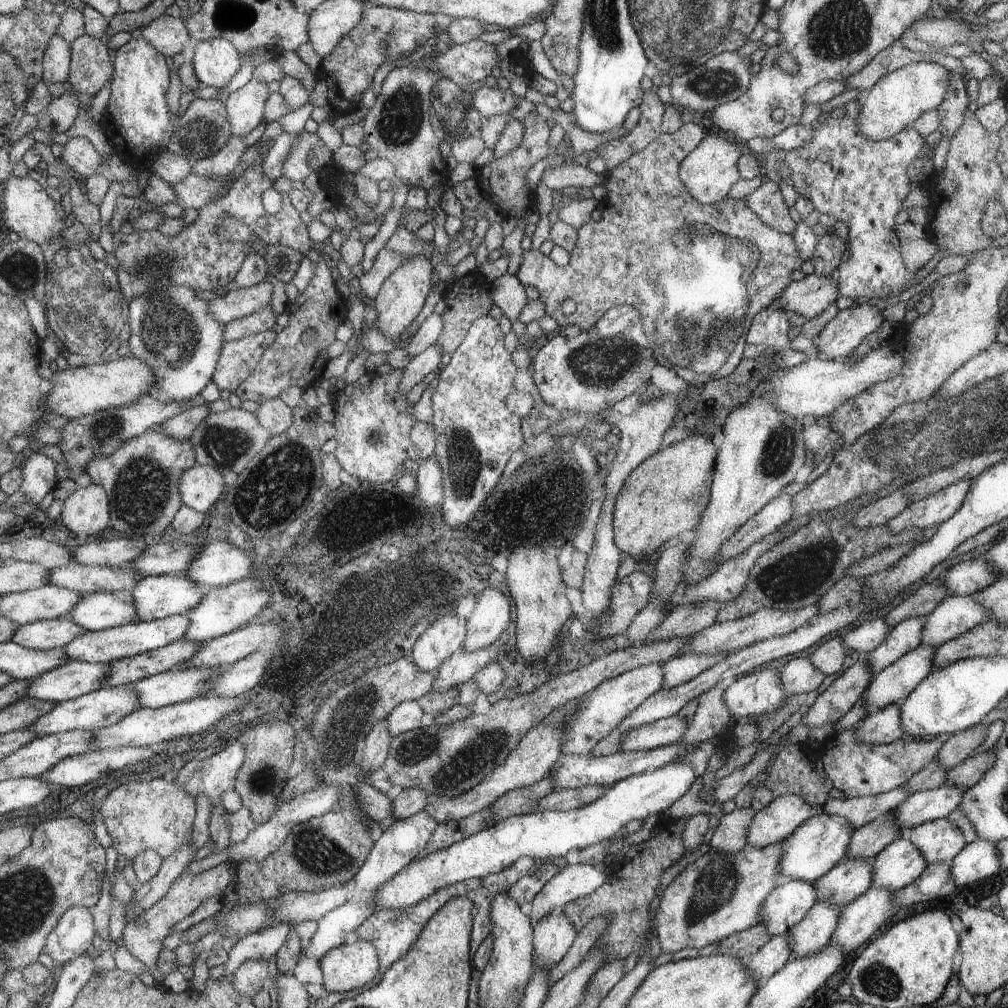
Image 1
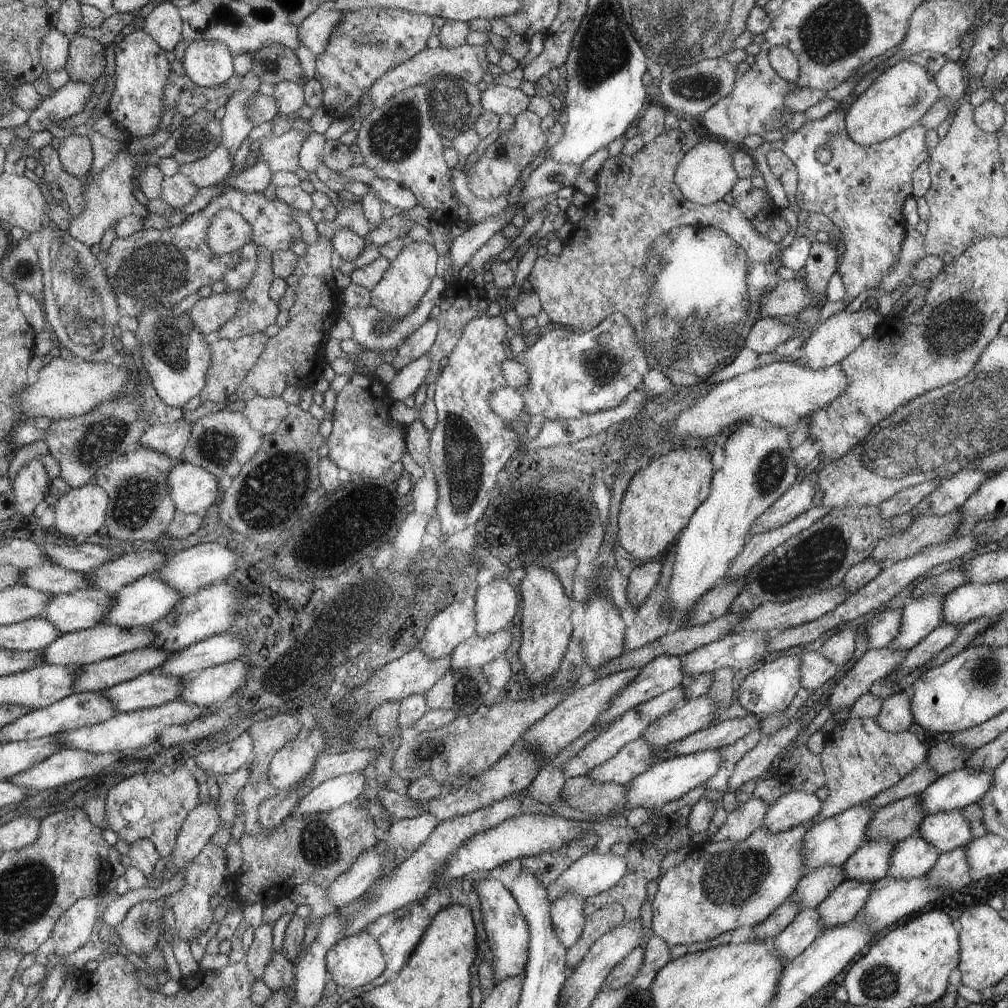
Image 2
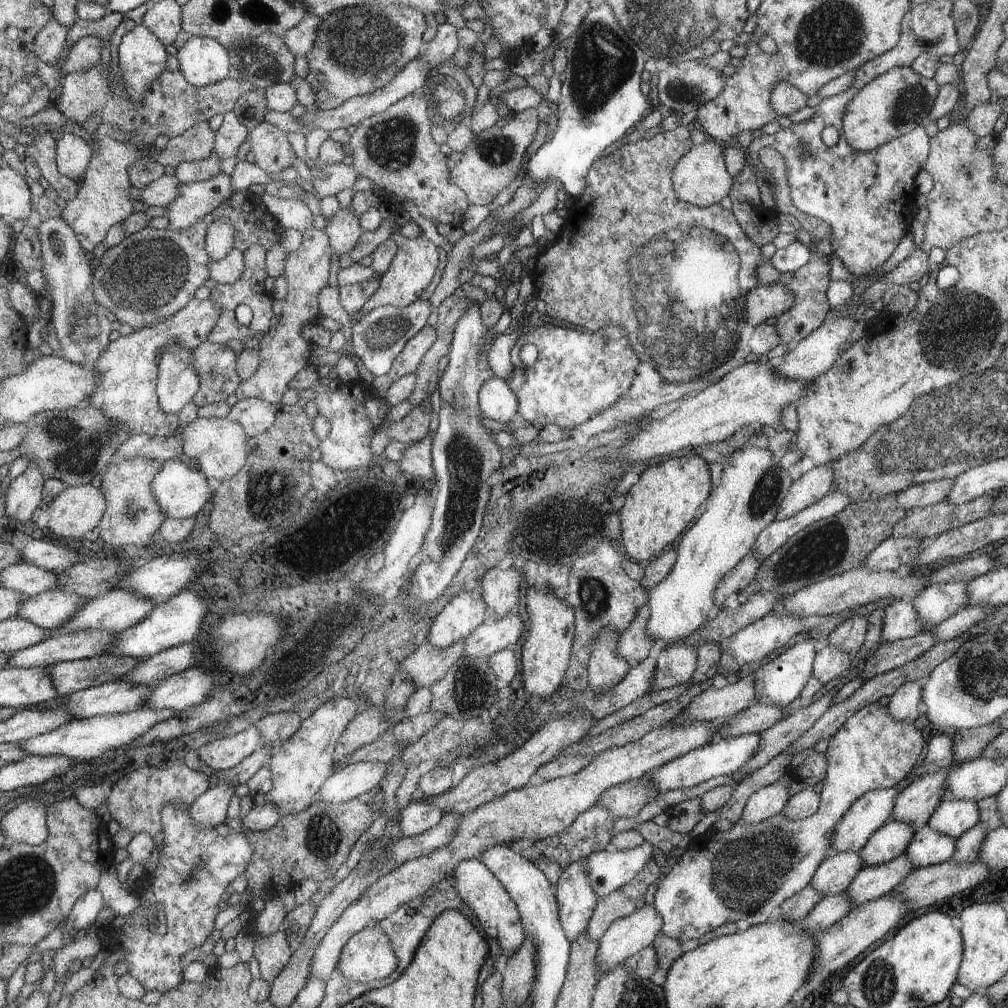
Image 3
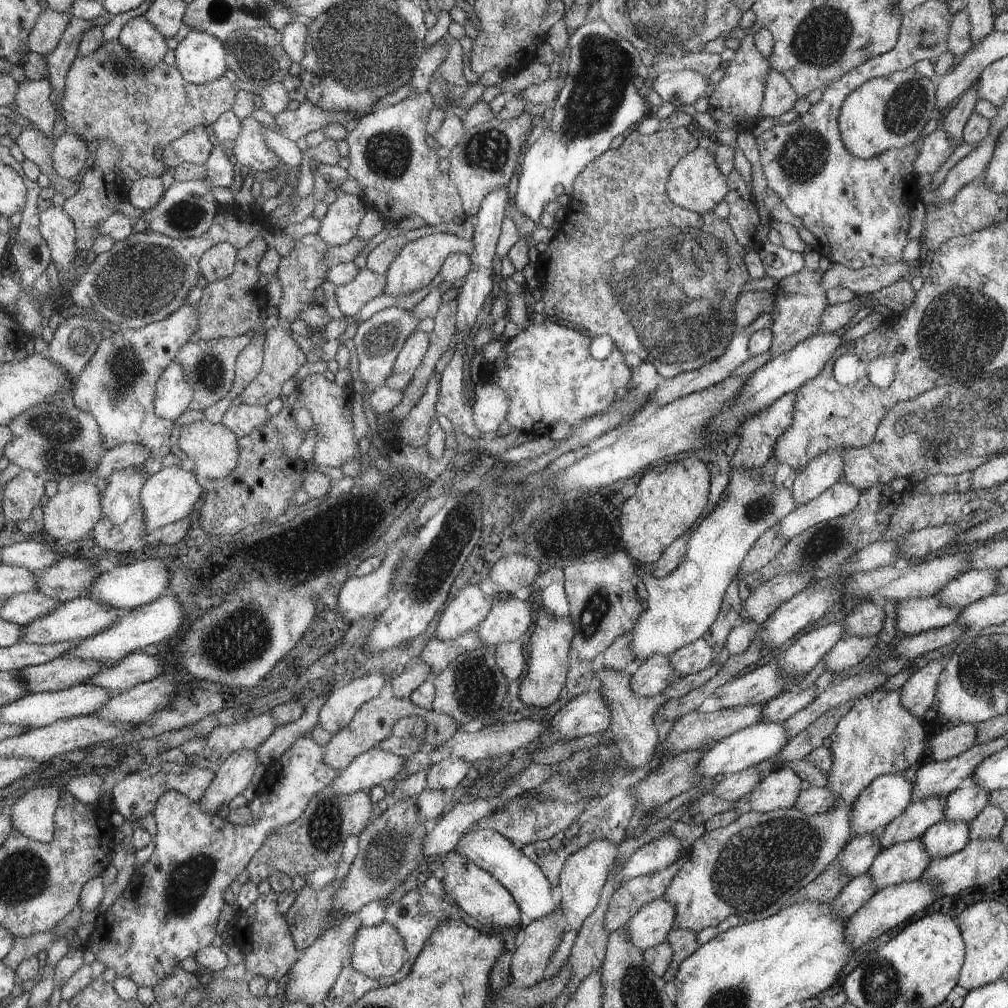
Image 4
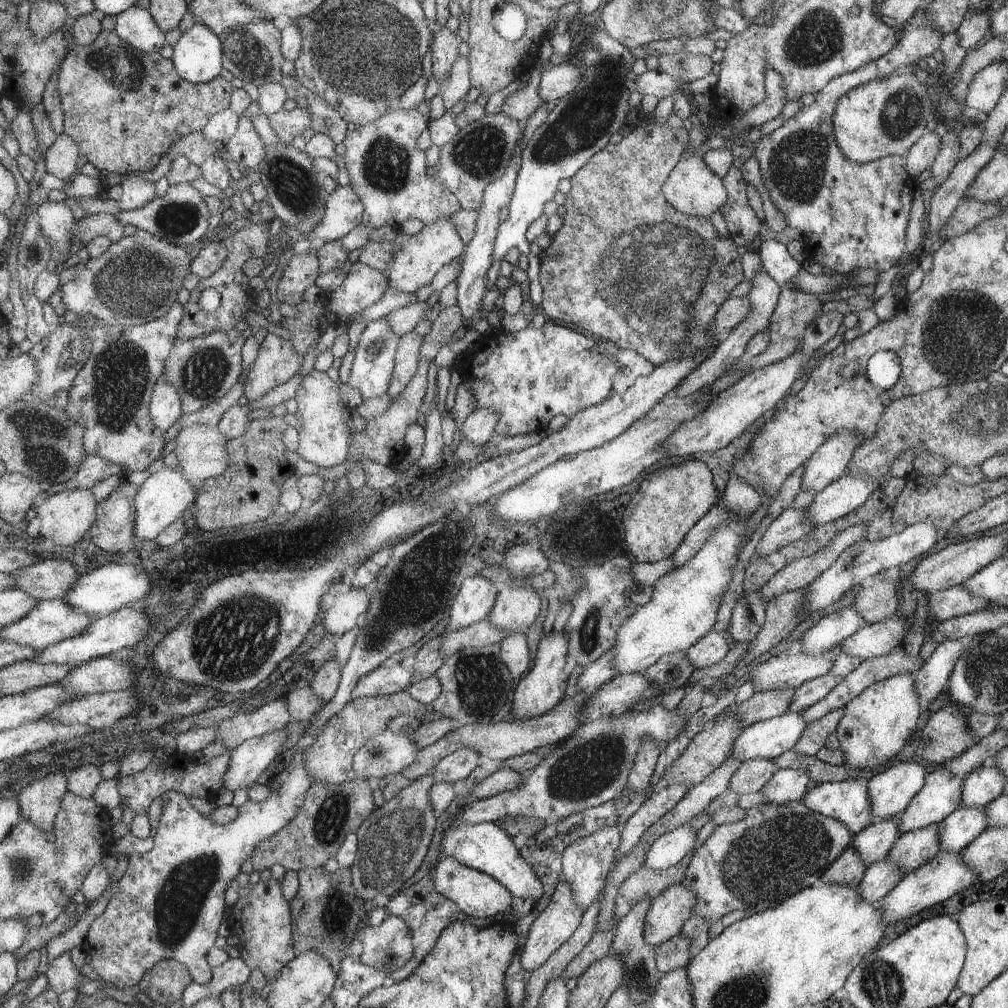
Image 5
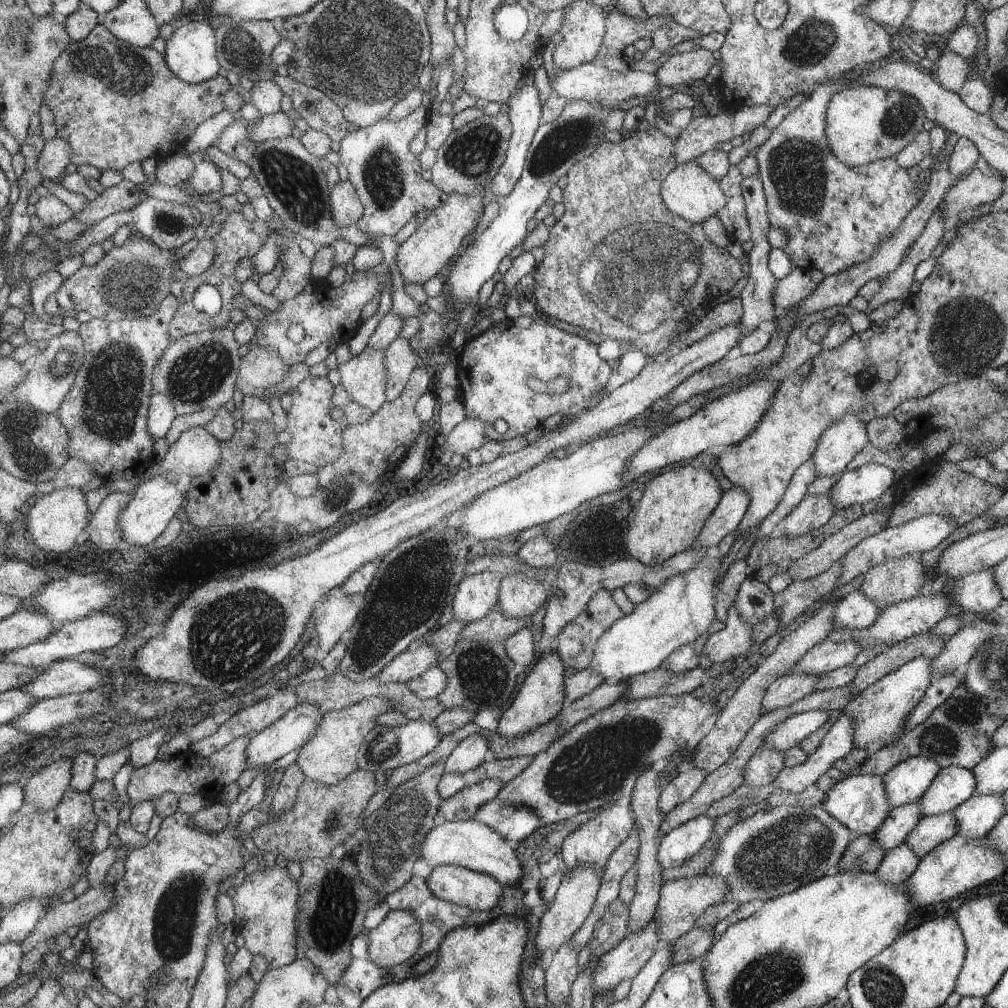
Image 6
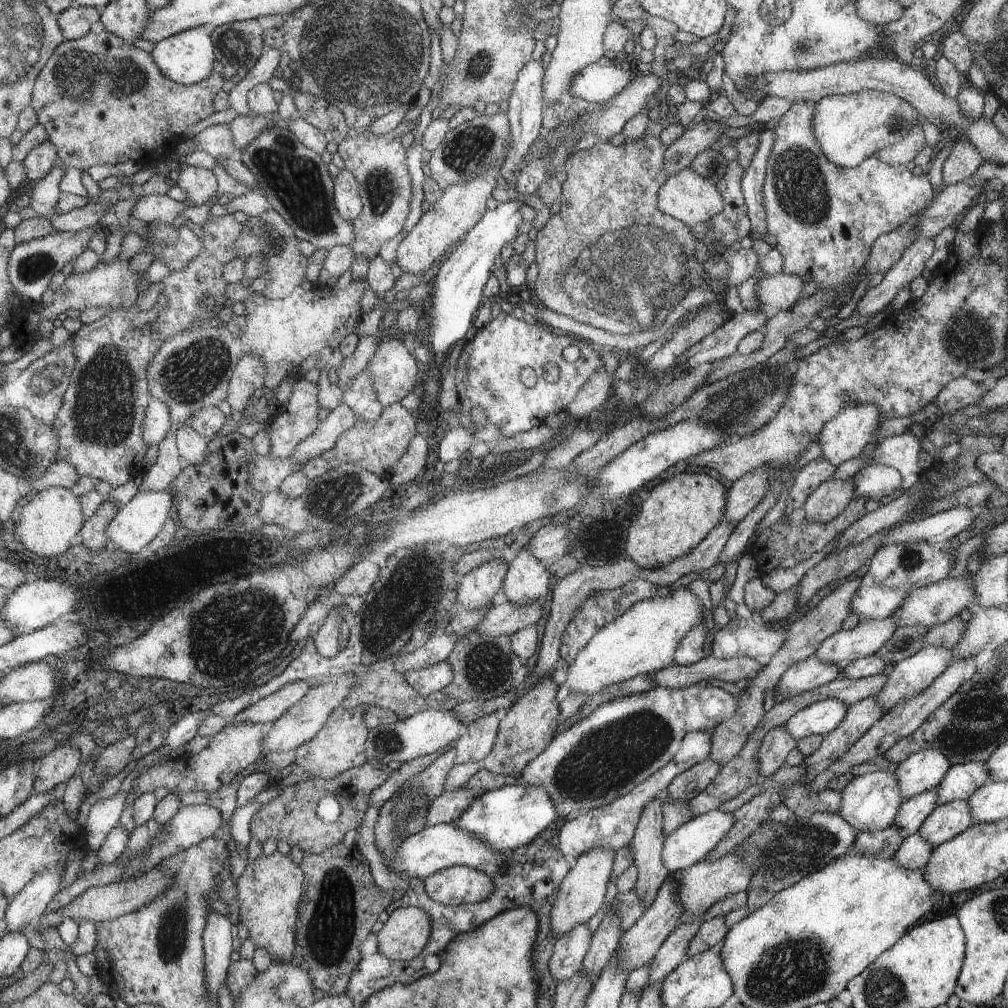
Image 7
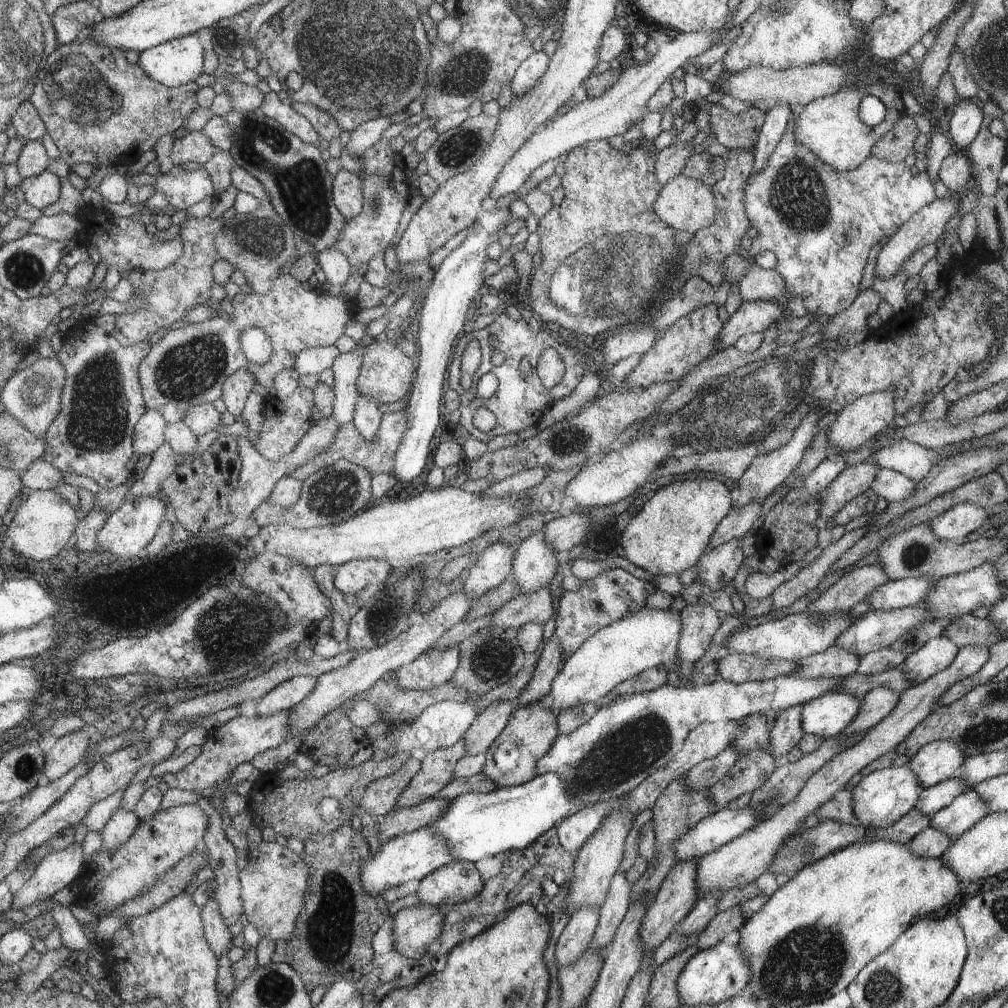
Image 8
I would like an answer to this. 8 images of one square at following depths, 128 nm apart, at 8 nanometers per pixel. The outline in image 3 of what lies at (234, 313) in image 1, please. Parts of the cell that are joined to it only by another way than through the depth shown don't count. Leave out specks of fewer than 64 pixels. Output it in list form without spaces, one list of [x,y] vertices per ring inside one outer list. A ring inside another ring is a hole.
[[[194,298],[181,311],[176,312],[171,318],[160,320],[156,326],[138,329],[133,334],[115,339],[114,344],[110,344],[110,348],[105,350],[93,368],[101,377],[101,383],[86,405],[100,408],[106,416],[110,416],[110,420],[118,420],[134,435],[144,433],[164,438],[174,434],[176,428],[180,426],[178,414],[164,412],[160,408],[157,394],[157,375],[160,371],[162,354],[168,344],[180,342],[193,350],[202,342],[208,341],[210,332],[217,326],[221,314],[222,306],[216,304],[212,298],[208,300]]]

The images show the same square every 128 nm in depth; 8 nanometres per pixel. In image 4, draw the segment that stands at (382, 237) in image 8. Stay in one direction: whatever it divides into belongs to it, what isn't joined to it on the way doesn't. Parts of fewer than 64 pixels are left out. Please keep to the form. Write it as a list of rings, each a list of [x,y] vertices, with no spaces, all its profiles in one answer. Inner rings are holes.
[[[425,91],[396,105],[360,116],[358,126],[346,136],[345,140],[350,149],[348,175],[360,183],[362,187],[360,197],[364,201],[365,208],[376,210],[386,223],[390,220],[400,221],[400,218],[416,214],[424,219],[426,225],[433,226],[449,223],[454,218],[465,215],[464,202],[461,200],[458,188],[453,184],[449,174],[442,174],[438,170],[438,156],[426,144],[426,120],[434,104],[432,94]]]

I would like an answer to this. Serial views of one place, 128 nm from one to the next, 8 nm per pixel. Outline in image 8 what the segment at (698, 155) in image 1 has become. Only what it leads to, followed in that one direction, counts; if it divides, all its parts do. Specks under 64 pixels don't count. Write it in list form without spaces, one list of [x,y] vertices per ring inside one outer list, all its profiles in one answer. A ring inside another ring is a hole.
[[[682,174],[675,176],[664,185],[661,194],[658,195],[655,209],[657,215],[665,220],[666,224],[672,225],[677,230],[690,232],[690,234],[696,234],[698,230],[710,226],[719,214],[717,198],[711,186],[706,185],[704,181]]]

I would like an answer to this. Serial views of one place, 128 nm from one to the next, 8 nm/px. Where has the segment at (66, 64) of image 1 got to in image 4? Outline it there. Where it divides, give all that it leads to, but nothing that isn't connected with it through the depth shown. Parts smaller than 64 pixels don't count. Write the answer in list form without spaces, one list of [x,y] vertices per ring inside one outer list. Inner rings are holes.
[[[49,7],[42,10],[26,42],[28,50],[40,56],[52,53],[60,43],[70,18],[69,12],[58,13]]]

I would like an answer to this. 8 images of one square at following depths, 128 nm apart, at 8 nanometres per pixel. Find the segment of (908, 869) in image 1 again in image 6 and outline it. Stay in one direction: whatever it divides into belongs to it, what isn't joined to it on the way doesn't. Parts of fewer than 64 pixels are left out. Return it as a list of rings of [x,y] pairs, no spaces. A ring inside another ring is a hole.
[[[1002,793],[973,795],[953,813],[959,822],[958,833],[974,838],[988,835],[1005,816],[1007,807]]]

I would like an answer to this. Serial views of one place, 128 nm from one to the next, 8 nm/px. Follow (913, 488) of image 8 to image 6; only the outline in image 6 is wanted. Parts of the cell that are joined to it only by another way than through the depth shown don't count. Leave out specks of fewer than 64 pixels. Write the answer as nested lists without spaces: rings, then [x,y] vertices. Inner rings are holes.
[[[870,463],[842,474],[830,490],[838,509],[863,505],[879,498],[896,482],[897,474],[883,465]]]

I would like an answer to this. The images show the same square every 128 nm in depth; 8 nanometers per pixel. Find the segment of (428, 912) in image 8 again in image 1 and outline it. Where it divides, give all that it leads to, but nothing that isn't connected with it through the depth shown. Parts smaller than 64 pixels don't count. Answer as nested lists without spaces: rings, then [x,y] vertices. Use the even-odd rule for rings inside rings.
[[[356,940],[354,944],[345,944],[331,949],[320,962],[320,969],[324,975],[324,984],[327,992],[343,993],[362,988],[371,982],[380,970],[376,948],[367,941]]]

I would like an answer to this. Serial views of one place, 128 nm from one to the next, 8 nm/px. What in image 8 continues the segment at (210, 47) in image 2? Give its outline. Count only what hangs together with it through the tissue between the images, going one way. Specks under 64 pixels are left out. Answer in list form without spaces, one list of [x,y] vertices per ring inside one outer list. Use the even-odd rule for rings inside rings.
[[[196,32],[142,51],[138,64],[160,84],[176,88],[202,74],[202,60],[204,48]]]

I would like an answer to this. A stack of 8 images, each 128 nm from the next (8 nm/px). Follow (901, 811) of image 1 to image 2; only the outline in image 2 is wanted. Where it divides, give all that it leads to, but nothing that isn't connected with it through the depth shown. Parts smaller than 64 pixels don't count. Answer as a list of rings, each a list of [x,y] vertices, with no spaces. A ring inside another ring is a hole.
[[[964,766],[962,769],[940,775],[920,794],[927,814],[960,810],[978,803],[994,783],[993,771],[978,771]]]

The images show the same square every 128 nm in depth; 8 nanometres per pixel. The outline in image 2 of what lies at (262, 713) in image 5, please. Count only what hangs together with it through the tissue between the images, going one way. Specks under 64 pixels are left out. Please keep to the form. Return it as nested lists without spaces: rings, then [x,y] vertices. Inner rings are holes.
[[[244,732],[232,742],[198,754],[195,761],[209,776],[228,775],[238,771],[244,764],[250,763],[253,752],[253,738]]]

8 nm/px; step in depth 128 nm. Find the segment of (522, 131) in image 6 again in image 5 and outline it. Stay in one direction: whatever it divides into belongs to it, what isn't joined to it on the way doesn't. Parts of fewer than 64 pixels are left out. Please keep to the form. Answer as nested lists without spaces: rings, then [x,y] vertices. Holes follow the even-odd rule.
[[[519,144],[515,147],[512,161],[508,164],[506,171],[501,178],[486,186],[482,207],[479,209],[479,216],[476,222],[474,238],[468,242],[465,248],[465,255],[461,258],[459,267],[459,276],[455,281],[458,285],[458,304],[464,321],[469,324],[473,323],[474,314],[478,311],[476,308],[476,300],[482,302],[482,296],[486,292],[486,270],[490,268],[493,258],[494,238],[497,238],[501,221],[498,216],[502,208],[508,207],[510,200],[516,188],[518,172],[522,165],[522,146]]]

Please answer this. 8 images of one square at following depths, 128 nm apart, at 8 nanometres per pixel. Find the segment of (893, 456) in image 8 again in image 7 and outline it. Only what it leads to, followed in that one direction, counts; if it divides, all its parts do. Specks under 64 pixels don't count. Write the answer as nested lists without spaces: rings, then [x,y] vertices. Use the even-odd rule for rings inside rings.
[[[909,429],[906,432],[883,439],[876,444],[874,452],[870,458],[862,460],[859,456],[841,464],[832,474],[834,480],[848,480],[854,477],[858,470],[864,468],[866,464],[882,464],[898,469],[904,477],[904,487],[906,491],[914,486],[920,478],[920,448],[921,443],[916,438],[916,431]]]

